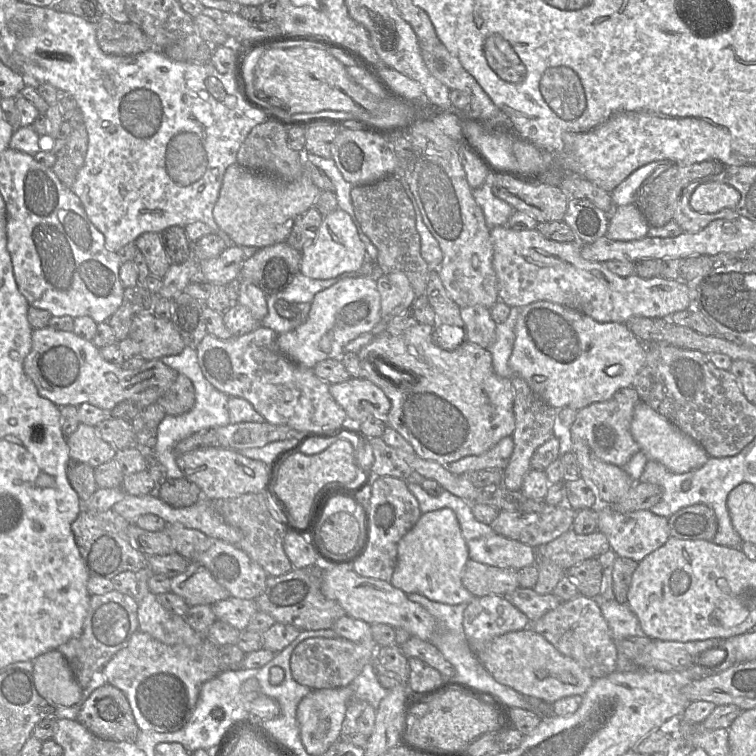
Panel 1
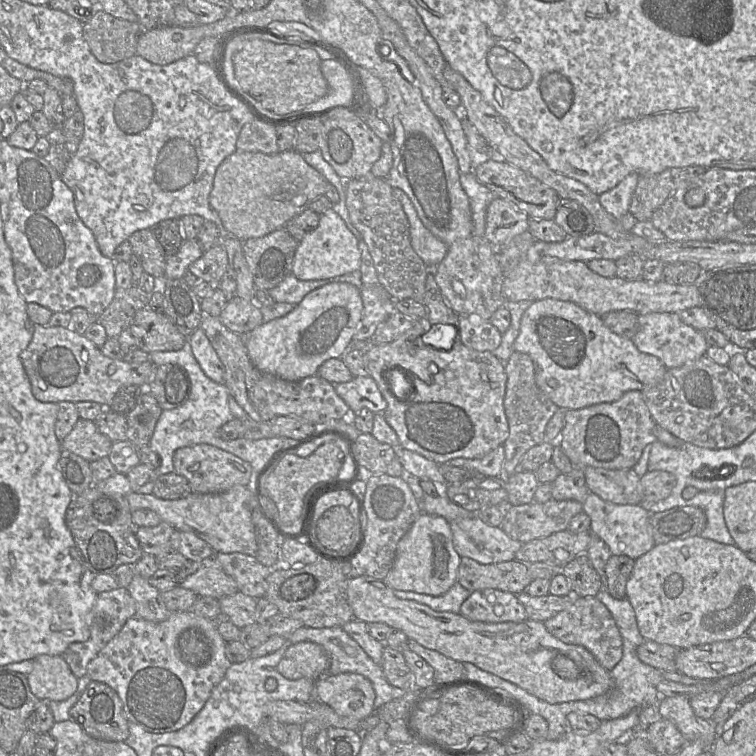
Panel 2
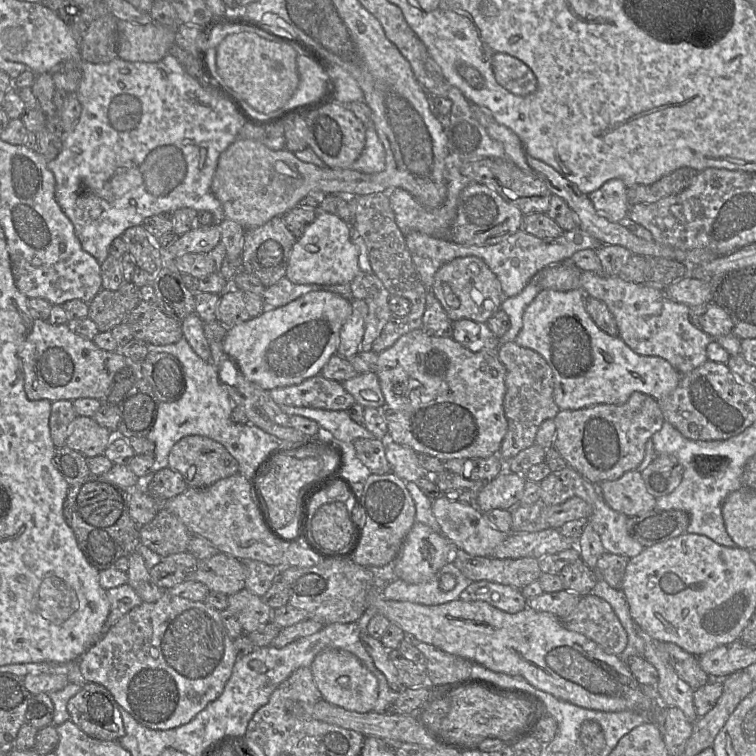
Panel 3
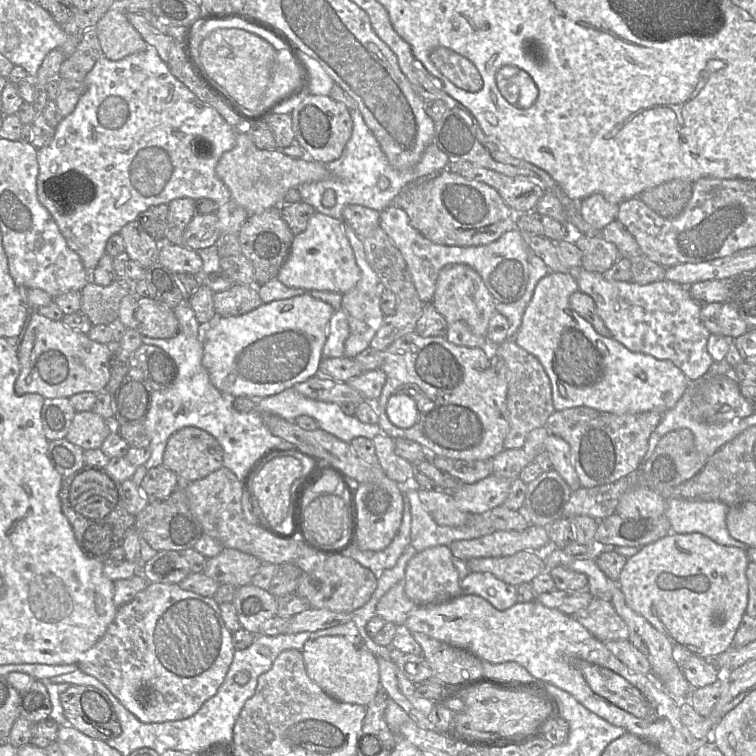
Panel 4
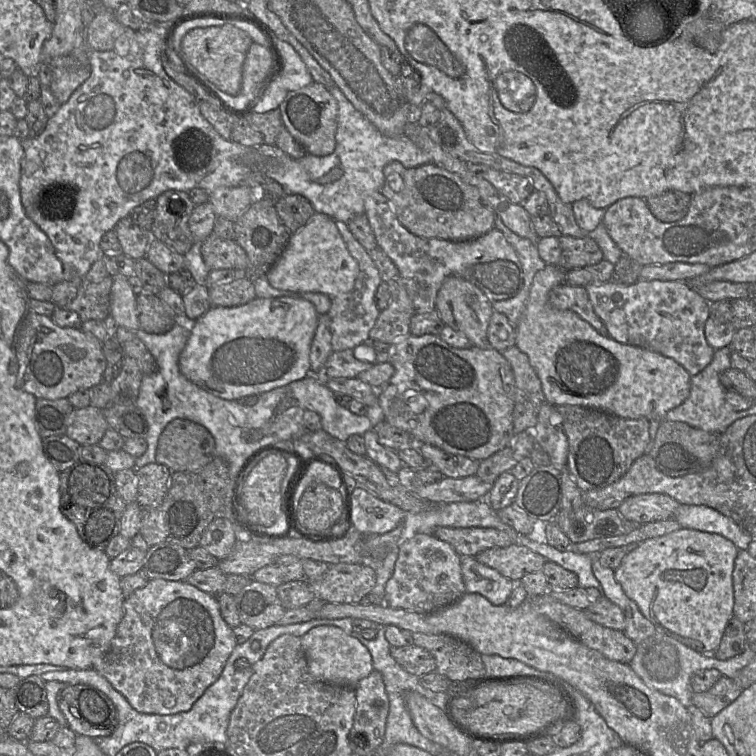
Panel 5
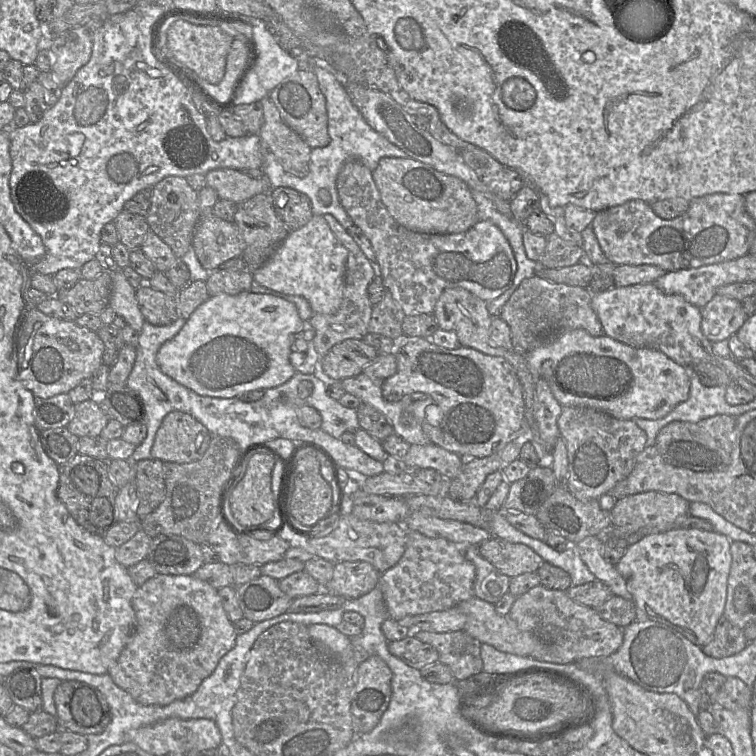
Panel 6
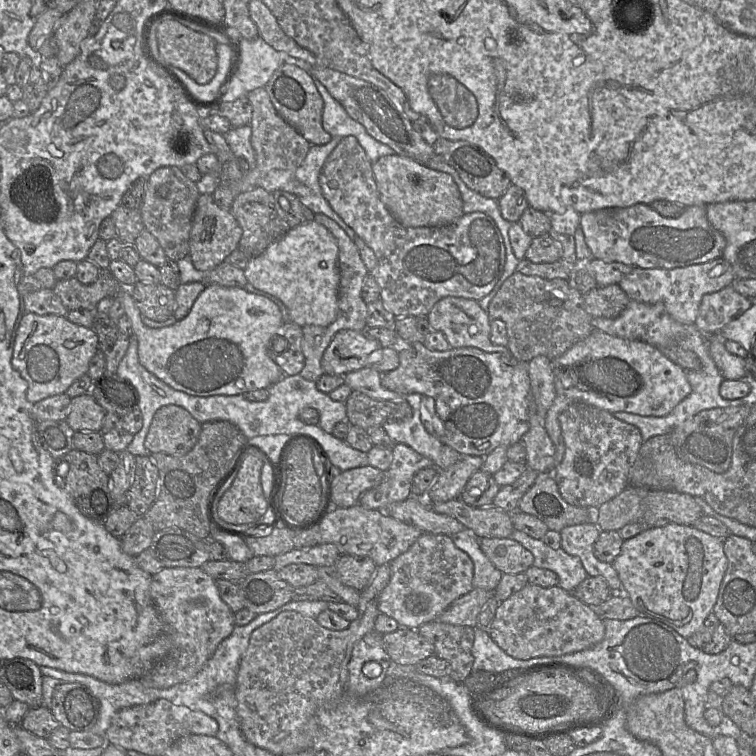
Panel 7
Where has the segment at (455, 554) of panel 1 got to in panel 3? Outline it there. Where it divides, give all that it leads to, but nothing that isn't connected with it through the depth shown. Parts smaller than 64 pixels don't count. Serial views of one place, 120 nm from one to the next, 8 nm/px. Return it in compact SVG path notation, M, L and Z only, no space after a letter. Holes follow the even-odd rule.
M415 521L408 532L395 560L395 575L410 584L419 584L430 580L448 563L453 562L456 547L442 534L429 526Z

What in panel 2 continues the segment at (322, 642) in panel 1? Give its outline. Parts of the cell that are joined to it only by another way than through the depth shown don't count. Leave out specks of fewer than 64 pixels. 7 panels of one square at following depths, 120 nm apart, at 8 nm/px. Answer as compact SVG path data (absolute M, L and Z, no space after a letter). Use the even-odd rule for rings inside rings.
M302 641L288 648L277 669L290 680L308 678L316 681L327 673L329 665L329 656L322 646Z

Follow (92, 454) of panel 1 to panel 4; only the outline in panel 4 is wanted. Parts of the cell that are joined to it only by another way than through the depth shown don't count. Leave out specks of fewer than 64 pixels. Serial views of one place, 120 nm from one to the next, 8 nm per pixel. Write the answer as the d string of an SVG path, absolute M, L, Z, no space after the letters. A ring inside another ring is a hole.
M93 410L76 412L65 438L83 450L99 449L112 430L111 422Z

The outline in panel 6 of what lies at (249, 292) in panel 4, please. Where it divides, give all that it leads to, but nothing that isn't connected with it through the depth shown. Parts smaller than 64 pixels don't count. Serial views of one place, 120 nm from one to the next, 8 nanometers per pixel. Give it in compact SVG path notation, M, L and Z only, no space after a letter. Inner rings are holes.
M217 269L210 271L205 281L210 296L219 294L236 295L242 292L250 292L253 281L249 271Z

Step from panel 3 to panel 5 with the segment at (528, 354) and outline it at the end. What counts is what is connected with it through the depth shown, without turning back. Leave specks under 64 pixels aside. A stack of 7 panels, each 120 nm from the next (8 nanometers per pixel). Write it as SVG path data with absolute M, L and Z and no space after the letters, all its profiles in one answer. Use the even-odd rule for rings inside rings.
M515 345L501 352L510 363L515 379L514 434L535 427L541 405L547 402L541 381L528 356Z

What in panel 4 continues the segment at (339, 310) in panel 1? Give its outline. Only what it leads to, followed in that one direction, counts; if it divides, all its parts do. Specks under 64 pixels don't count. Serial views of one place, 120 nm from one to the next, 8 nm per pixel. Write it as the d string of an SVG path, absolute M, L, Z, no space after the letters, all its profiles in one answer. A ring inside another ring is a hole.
M300 295L262 303L243 315L216 317L209 325L201 325L202 364L212 384L229 398L247 396L262 399L278 394L319 374L322 349L329 334L333 313L334 309L328 303L310 295Z

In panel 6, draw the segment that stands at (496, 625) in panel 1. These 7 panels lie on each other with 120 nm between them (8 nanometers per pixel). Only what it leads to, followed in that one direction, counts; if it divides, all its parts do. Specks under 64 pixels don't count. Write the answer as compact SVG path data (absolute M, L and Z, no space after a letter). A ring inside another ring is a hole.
M478 545L460 547L463 556L476 568L474 595L491 604L497 603L509 591L510 577L484 559Z

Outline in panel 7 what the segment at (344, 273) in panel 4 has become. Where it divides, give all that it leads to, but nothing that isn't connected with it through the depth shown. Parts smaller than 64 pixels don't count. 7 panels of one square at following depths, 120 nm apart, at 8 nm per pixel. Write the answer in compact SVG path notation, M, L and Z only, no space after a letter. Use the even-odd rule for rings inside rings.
M314 221L290 228L263 253L250 258L243 269L251 285L278 298L289 313L289 321L301 327L329 326L337 317L340 273L336 238Z

